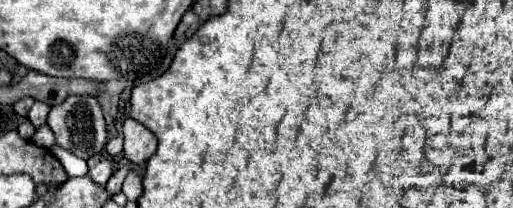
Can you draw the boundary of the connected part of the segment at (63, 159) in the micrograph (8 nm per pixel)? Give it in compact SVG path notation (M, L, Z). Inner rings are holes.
M58 145L52 147L52 153L58 157L58 161L64 165L68 177L78 177L78 175L86 175L88 173L88 165L84 159L68 153L66 149L60 149Z

